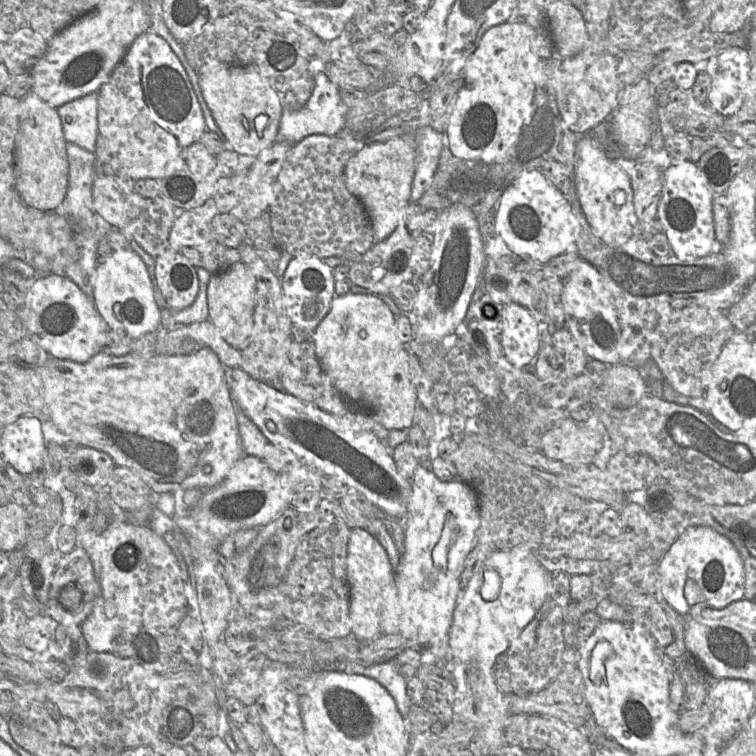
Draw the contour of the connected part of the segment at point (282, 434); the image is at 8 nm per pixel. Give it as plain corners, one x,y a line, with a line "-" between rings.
241,367
226,368
226,380
235,405
242,410
273,444
291,450
297,457
317,469
324,477
337,479
363,494
371,503
393,518
404,518
412,492
411,480
402,477
391,450
370,430
370,417
363,411
330,414
292,394
275,389
270,383
257,380

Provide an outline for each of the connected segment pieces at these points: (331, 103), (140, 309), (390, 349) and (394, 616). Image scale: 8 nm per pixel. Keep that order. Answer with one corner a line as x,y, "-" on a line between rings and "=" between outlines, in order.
323,70
314,72
314,88
307,103
297,110
284,110
279,124
278,142
296,144
310,135
335,136
345,127
347,106
341,99
339,87
329,80
=
117,249
98,266
93,303
108,330
131,339
156,332
161,324
160,308
155,300
148,269
142,258
131,249
=
372,293
335,296
327,315
313,331
315,353
335,390
350,403
362,403
389,431
414,423
417,396
409,373
406,346
400,340
395,316
380,296
=
367,530
350,531
346,579
349,587
349,617
351,632
355,636
372,640
383,634
397,634
400,625
400,606
394,582
394,569
386,551

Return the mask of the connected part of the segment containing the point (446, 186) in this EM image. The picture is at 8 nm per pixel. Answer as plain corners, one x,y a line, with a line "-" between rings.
444,137
444,145
441,151
438,167
433,181
429,189
416,203
419,203
419,205
422,207
435,209
437,211
442,211
455,203
462,203
466,205
474,213
478,221
483,241
483,234
496,234
496,214
500,204
502,193
506,188
501,187
501,179
504,179
503,174
494,173
491,165
493,164
484,164
480,161
466,160
454,156
454,154
450,150
448,141
445,140

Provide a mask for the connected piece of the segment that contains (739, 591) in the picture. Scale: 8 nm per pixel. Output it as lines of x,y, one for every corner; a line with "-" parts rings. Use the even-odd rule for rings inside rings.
707,526
685,529
657,567
659,594
681,616
686,617
693,606
685,597
685,585
693,581
703,595
703,603
710,608
722,609
744,598
745,570
743,560
733,543
716,530

